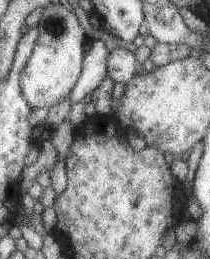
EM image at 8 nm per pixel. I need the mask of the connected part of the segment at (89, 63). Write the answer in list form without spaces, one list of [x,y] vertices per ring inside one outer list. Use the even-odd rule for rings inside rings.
[[[101,40],[93,41],[87,56],[85,57],[85,66],[79,85],[73,90],[73,105],[83,104],[87,94],[93,94],[97,91],[109,74],[108,60],[109,52],[107,46]]]

